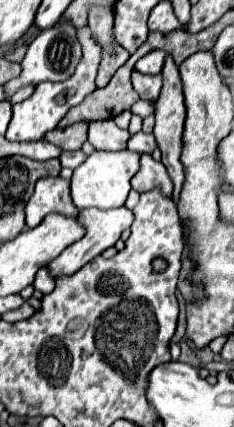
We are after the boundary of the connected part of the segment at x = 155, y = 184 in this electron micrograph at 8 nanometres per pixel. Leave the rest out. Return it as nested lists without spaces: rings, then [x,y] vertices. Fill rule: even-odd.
[[[141,155],[141,167],[137,175],[131,179],[131,185],[137,193],[147,193],[151,189],[159,189],[163,197],[173,197],[173,185],[163,169],[161,161],[153,161],[151,155]]]

